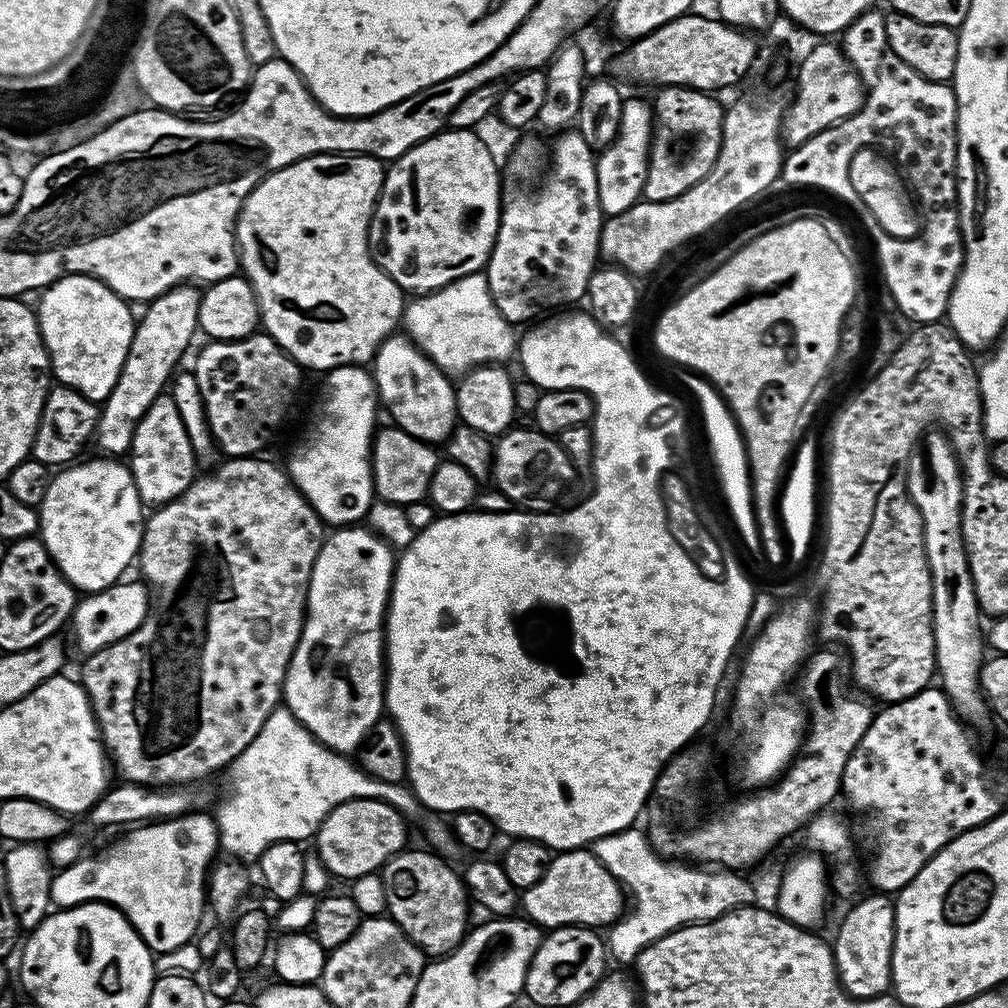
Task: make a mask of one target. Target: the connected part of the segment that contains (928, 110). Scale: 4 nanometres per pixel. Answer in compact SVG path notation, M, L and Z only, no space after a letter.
M879 12L864 13L846 30L849 40L846 55L852 66L863 73L867 88L859 111L839 127L846 130L848 138L856 138L858 148L880 143L879 147L891 157L909 185L915 186L919 180L928 180L928 186L944 186L944 205L953 206L956 200L958 139L956 93L947 83L925 78L889 48L885 15Z

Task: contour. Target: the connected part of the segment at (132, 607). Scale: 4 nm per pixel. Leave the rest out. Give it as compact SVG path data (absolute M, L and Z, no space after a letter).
M119 580L107 589L85 595L77 601L77 606L70 617L70 629L74 632L74 642L84 656L105 648L122 637L129 636L140 628L148 616L150 594L147 587L140 581L126 582Z

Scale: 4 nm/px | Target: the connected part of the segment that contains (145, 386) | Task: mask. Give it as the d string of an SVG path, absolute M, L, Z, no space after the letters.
M181 286L151 301L147 305L148 313L145 314L144 321L140 320L135 325L135 336L130 342L128 356L118 374L117 384L113 386L109 396L103 401L96 418L94 441L96 440L97 446L104 451L101 453L105 457L120 458L123 457L123 452L127 453L131 449L138 422L148 413L152 403L169 387L170 381L177 371L178 365L176 363L179 362L180 355L187 350L192 335L197 335L196 304L194 303L194 296L192 300L190 289L191 287Z

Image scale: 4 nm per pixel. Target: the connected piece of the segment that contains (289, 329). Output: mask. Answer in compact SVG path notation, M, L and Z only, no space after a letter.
M317 154L305 156L303 160L295 160L284 168L269 172L262 180L253 186L252 191L244 197L235 213L236 218L236 251L238 264L250 282L260 307L260 324L263 331L271 336L279 348L291 356L301 369L313 368L319 374L327 374L334 368L341 368L343 364L364 366L375 357L377 348L383 340L388 339L397 331L398 325L406 315L406 293L382 271L377 257L368 253L368 223L373 223L376 211L376 201L384 187L384 174L386 168L381 161L372 156L359 154Z

